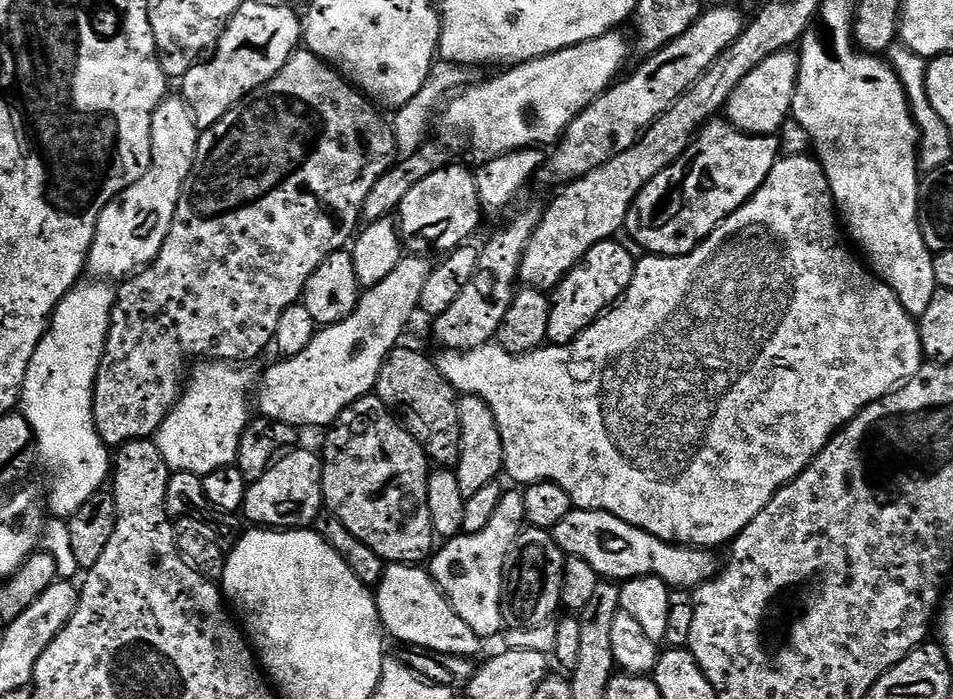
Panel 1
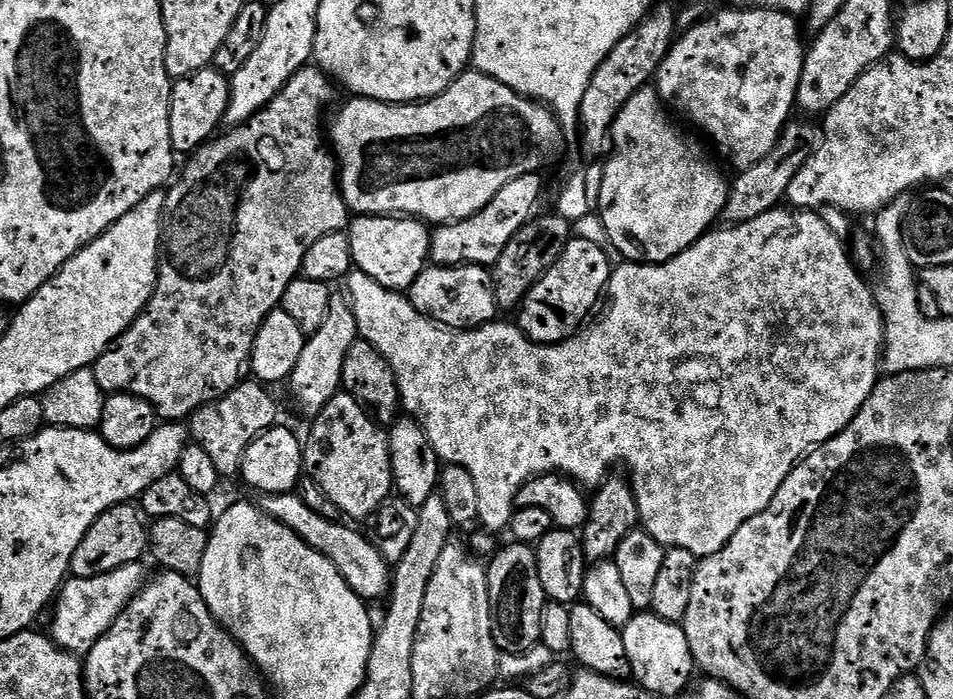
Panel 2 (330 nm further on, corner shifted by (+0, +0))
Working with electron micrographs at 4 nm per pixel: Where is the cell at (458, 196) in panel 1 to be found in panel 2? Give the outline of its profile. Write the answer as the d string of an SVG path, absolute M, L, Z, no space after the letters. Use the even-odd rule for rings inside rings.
M360 214L349 223L346 231L352 250L353 265L387 288L411 288L418 274L424 271L429 263L432 238L429 225L425 221L405 218L400 214Z

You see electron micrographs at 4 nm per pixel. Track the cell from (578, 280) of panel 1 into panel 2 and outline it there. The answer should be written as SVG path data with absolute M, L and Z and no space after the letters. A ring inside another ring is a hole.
M577 238L569 240L558 262L546 270L546 274L529 290L520 305L520 331L536 344L561 344L563 340L577 335L585 327L584 319L591 314L592 307L599 300L601 303L613 271L614 265L607 253L593 242Z

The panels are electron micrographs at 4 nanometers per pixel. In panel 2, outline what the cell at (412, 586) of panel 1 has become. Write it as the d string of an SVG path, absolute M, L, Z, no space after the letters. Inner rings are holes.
M298 494L287 496L261 495L259 507L268 516L273 516L279 524L286 525L294 534L298 534L314 550L318 550L342 574L342 578L365 602L380 602L390 592L390 565L384 555L374 547L371 539L360 532L355 532L347 523L322 518L322 514L314 514L306 502Z

